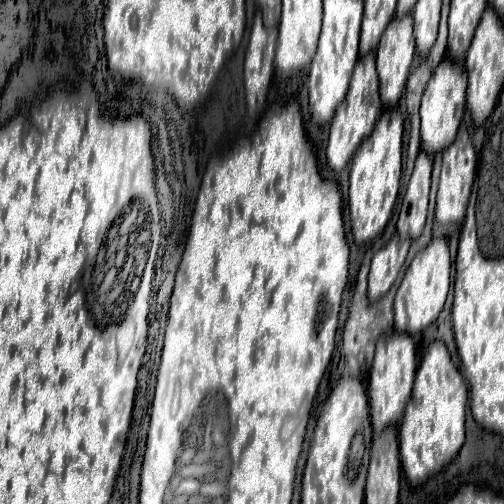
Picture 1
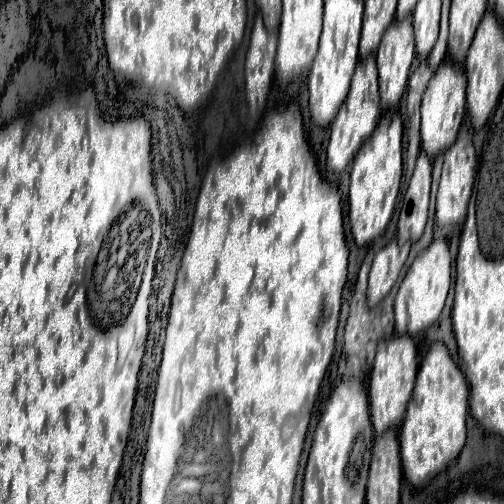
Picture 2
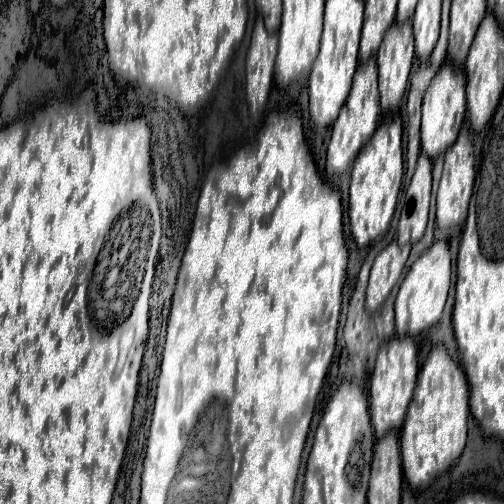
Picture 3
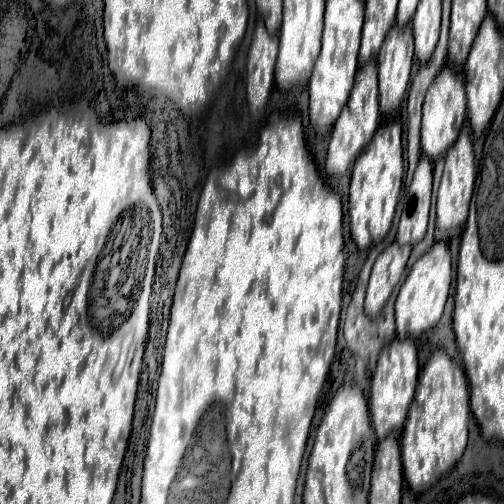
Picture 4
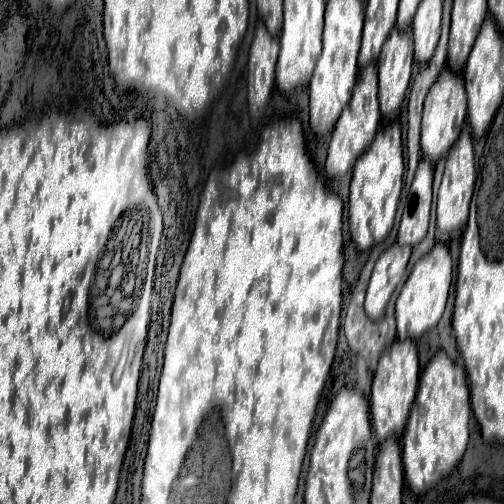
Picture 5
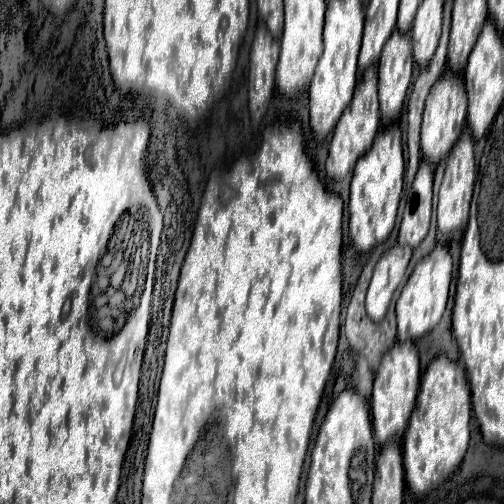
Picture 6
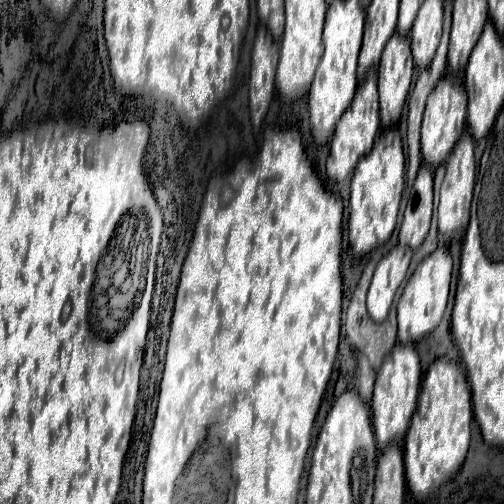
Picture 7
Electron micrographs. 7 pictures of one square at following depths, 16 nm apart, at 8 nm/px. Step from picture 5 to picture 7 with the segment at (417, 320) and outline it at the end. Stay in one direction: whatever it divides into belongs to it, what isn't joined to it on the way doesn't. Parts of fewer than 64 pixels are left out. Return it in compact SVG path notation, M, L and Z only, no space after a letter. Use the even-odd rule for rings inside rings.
M438 246L430 256L426 256L410 276L396 312L398 312L398 342L416 342L424 338L428 332L432 332L446 310L448 292L450 292L450 280L452 280L452 258L446 248Z

